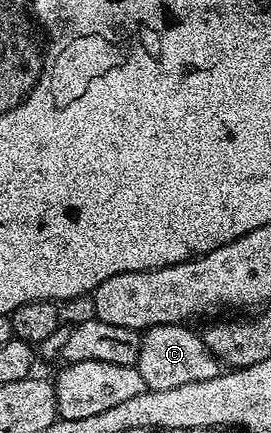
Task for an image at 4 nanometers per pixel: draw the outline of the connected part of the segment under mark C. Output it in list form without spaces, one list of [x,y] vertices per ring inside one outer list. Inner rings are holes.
[[[184,324],[151,326],[141,332],[141,345],[136,368],[143,374],[143,382],[150,392],[175,390],[175,386],[187,386],[187,382],[207,382],[207,378],[221,375],[223,365],[205,344],[200,335]]]

